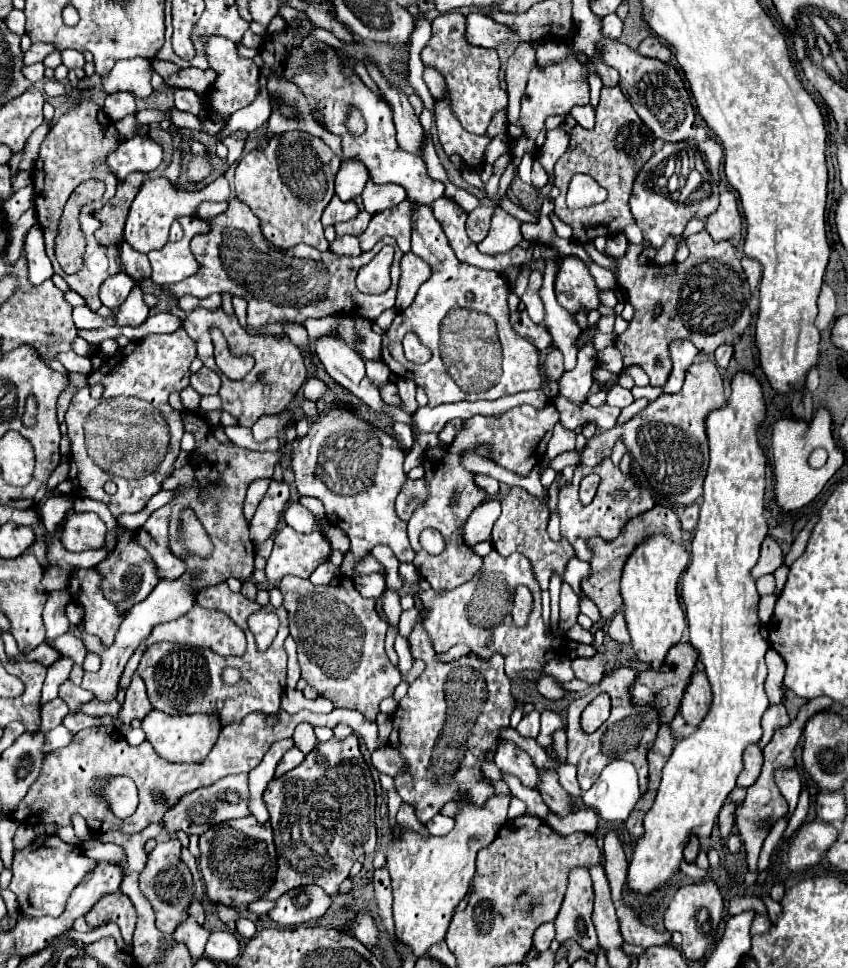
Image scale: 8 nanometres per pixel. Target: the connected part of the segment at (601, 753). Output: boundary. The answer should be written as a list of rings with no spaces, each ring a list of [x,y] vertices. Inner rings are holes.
[[[613,668],[609,670],[603,680],[591,688],[591,692],[579,700],[575,700],[569,706],[569,716],[567,716],[567,762],[577,766],[577,780],[581,790],[587,790],[595,784],[595,780],[599,778],[601,770],[611,764],[613,760],[627,760],[631,762],[637,772],[639,772],[639,786],[641,786],[641,794],[647,792],[647,752],[655,740],[655,734],[659,730],[659,722],[657,722],[657,708],[645,706],[645,708],[635,708],[631,704],[631,696],[629,696],[629,688],[635,682],[635,670],[633,668]],[[601,692],[607,692],[611,696],[611,716],[601,724],[599,730],[595,730],[593,734],[587,734],[581,730],[581,712],[585,710],[585,706]]]

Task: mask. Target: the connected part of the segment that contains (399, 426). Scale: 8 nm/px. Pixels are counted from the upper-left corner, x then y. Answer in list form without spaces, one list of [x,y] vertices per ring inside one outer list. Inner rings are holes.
[[[395,422],[393,430],[395,430],[395,436],[405,444],[405,450],[409,450],[413,444],[413,430],[403,422]]]

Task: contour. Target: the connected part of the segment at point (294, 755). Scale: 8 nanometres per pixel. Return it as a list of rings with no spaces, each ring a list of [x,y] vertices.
[[[293,746],[293,748],[291,748],[288,752],[285,752],[285,755],[283,756],[283,758],[281,758],[281,762],[277,764],[274,778],[279,778],[286,772],[289,772],[291,768],[299,766],[299,764],[303,762],[303,758],[305,758],[305,754],[303,754],[303,752],[299,750],[299,748]]]

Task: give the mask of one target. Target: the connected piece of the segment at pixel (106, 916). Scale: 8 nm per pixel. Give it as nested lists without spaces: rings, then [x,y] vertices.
[[[113,892],[113,894],[103,896],[103,900],[99,900],[99,904],[95,904],[95,908],[91,908],[91,912],[87,912],[85,920],[91,928],[99,928],[103,924],[115,922],[121,930],[125,944],[131,946],[137,912],[135,912],[135,906],[131,904],[131,900],[123,892]]]

